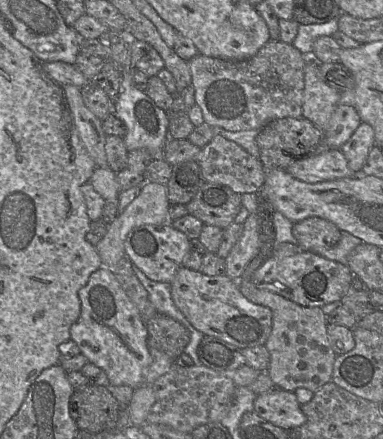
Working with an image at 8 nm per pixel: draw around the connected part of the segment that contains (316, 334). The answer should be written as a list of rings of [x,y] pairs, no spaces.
[[[259,194],[257,216],[260,223],[260,247],[255,256],[246,265],[237,286],[240,292],[254,304],[268,307],[272,311],[272,330],[265,343],[270,353],[267,373],[275,388],[295,392],[298,388],[318,391],[323,385],[332,381],[334,362],[337,354],[331,347],[327,333],[327,316],[321,307],[303,307],[283,296],[267,289],[258,288],[252,283],[254,272],[274,253],[276,243],[273,223],[274,208]]]

